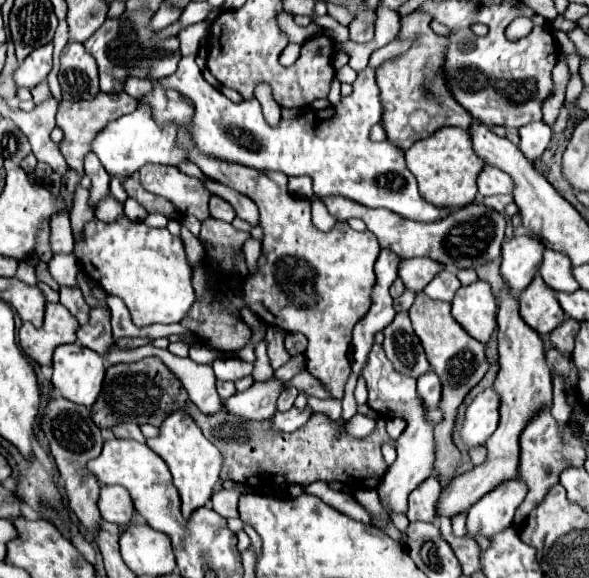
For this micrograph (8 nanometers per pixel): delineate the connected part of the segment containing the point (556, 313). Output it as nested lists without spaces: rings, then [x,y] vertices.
[[[538,274],[524,294],[520,294],[520,316],[538,334],[552,332],[566,318],[556,300],[556,292],[550,290],[550,286],[544,286],[544,280]]]

